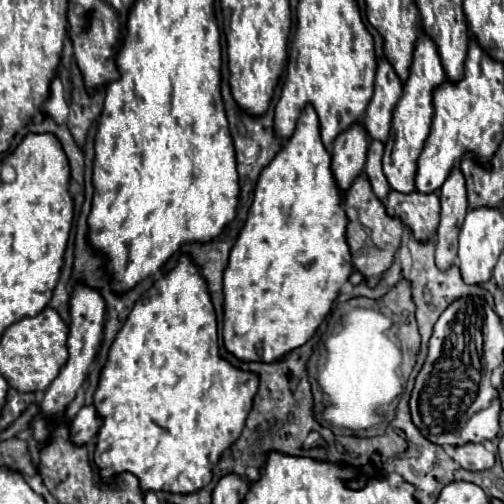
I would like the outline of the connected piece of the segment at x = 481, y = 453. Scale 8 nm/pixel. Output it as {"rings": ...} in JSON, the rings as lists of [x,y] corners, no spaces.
{"rings":[[[468,443],[468,445],[456,447],[456,453],[452,455],[452,459],[468,471],[484,471],[494,465],[494,453],[486,451],[484,445],[480,443]]]}

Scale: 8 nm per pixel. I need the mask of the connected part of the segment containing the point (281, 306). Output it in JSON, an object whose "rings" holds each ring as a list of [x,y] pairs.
{"rings":[[[306,107],[306,111],[302,113],[302,117],[296,123],[294,135],[282,145],[282,149],[274,157],[274,161],[260,173],[260,179],[258,179],[258,185],[256,185],[256,191],[254,191],[254,201],[252,201],[252,207],[248,211],[248,221],[246,221],[244,229],[240,231],[240,235],[236,239],[236,245],[232,247],[230,261],[228,261],[228,267],[224,271],[224,325],[222,325],[222,339],[224,339],[224,347],[226,347],[228,353],[232,353],[234,357],[238,357],[240,361],[246,361],[246,363],[250,363],[250,361],[274,363],[274,361],[282,359],[286,353],[302,347],[316,333],[320,323],[330,313],[334,299],[340,295],[340,287],[348,281],[348,277],[352,273],[352,257],[350,257],[350,251],[348,251],[348,245],[346,245],[346,237],[344,237],[346,223],[348,223],[348,219],[346,219],[346,213],[342,209],[342,195],[340,195],[340,189],[338,189],[338,185],[334,181],[334,175],[332,175],[332,169],[330,169],[330,153],[326,151],[326,147],[322,145],[322,139],[320,139],[318,115],[316,115],[316,111],[312,107]]]}

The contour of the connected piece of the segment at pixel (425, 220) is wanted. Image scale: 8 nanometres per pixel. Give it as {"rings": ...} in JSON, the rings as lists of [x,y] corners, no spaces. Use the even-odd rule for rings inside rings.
{"rings":[[[390,191],[386,199],[386,213],[390,217],[400,219],[414,235],[416,241],[426,243],[438,227],[440,217],[440,199],[436,193],[422,195],[422,193],[396,193]]]}

